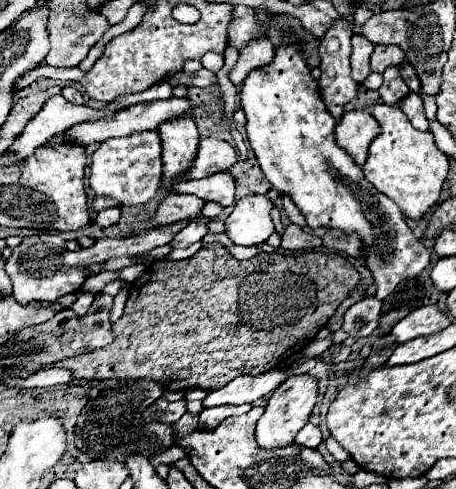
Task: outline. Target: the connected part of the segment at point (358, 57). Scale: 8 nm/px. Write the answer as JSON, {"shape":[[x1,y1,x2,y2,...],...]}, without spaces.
{"shape":[[353,35,353,53,351,53,351,67,353,67,353,79,357,83,363,83,367,75,371,73,369,61,371,61,373,45,363,35]]}

